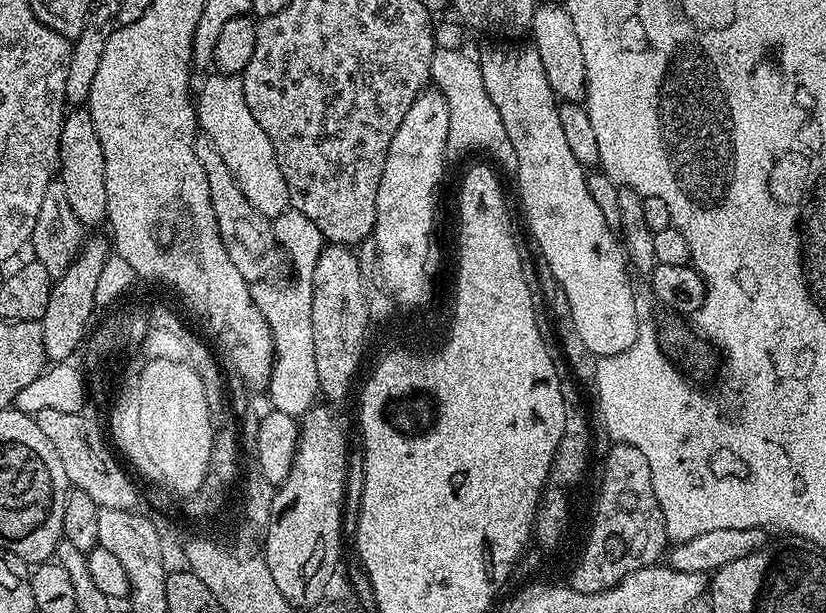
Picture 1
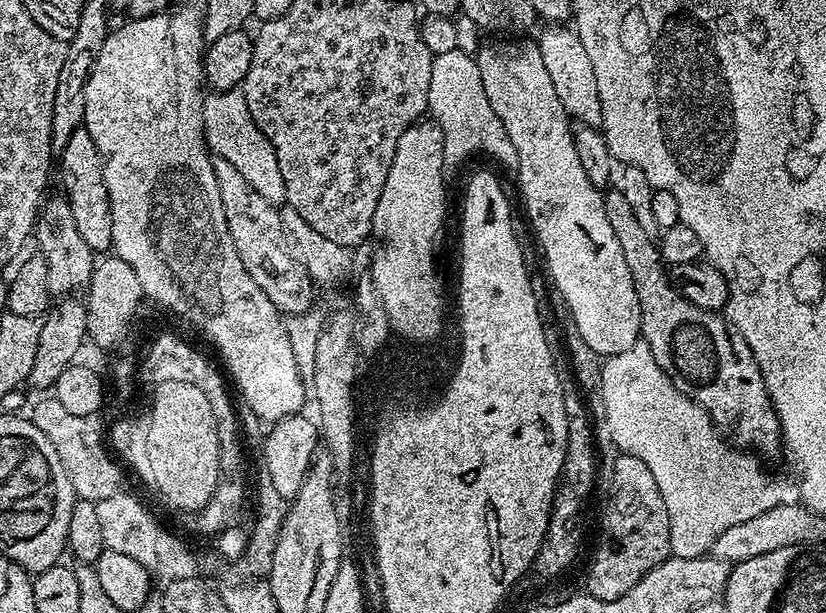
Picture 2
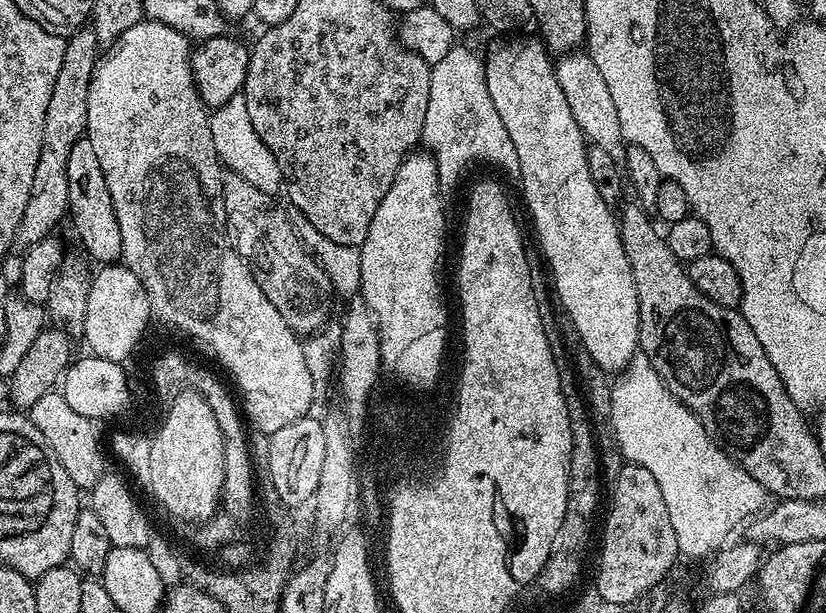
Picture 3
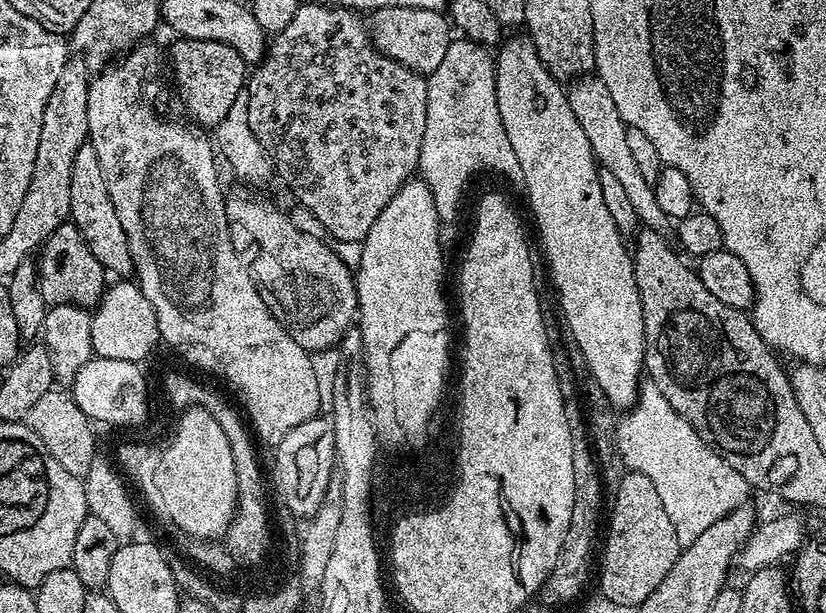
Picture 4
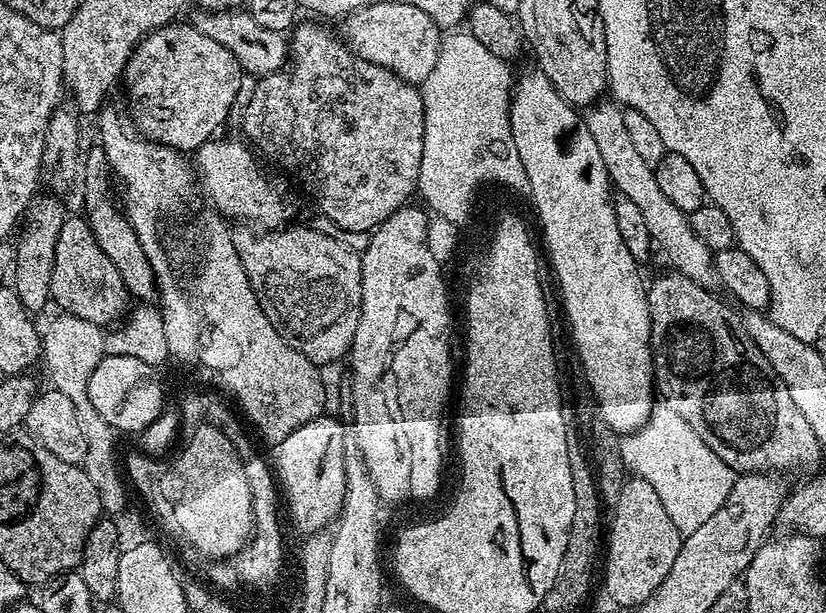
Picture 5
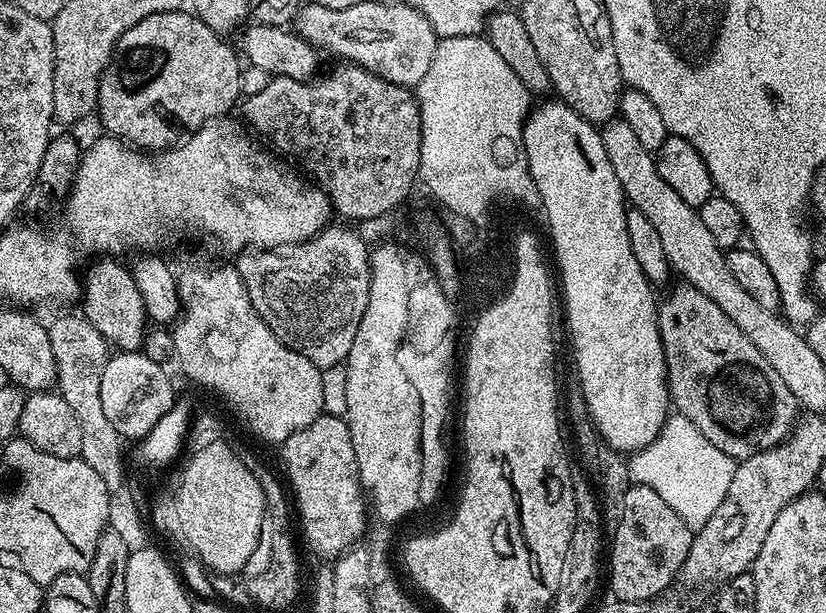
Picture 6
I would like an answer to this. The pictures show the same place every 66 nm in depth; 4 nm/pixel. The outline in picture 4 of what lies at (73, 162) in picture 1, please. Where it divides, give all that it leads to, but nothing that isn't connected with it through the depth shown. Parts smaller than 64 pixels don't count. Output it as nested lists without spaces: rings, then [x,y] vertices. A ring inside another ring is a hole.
[[[91,142],[84,143],[74,157],[73,178],[70,183],[70,220],[76,225],[84,241],[90,246],[94,258],[104,267],[105,273],[116,278],[128,278],[133,275],[132,254],[128,249],[126,230],[122,230],[122,221],[118,218],[118,210],[114,210],[114,202],[110,202],[110,190],[106,186],[106,177],[102,174],[102,165],[98,162],[98,154]]]

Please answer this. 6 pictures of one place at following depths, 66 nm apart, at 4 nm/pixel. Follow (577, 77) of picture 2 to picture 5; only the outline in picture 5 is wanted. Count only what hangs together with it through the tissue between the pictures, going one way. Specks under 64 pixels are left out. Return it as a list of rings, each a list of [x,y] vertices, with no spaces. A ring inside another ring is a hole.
[[[597,102],[591,105],[583,113],[582,119],[598,146],[598,154],[602,154],[602,162],[608,171],[611,187],[616,192],[626,194],[626,198],[630,198],[630,202],[634,202],[634,206],[642,210],[644,228],[656,239],[657,246],[672,263],[669,265],[686,278],[707,285],[708,279],[713,279],[714,276],[714,253],[692,229],[689,213],[678,210],[678,206],[674,206],[674,202],[670,202],[670,198],[662,194],[653,165],[648,164],[634,147],[633,129],[628,128],[628,120],[624,117],[625,109],[616,102],[604,103]]]

